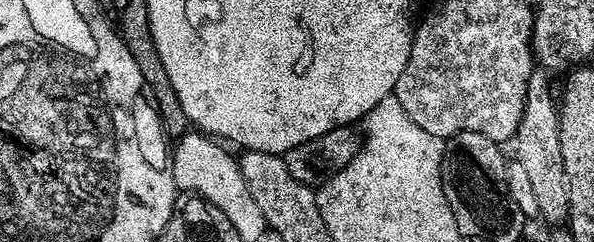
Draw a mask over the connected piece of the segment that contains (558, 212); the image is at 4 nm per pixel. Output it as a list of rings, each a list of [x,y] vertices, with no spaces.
[[[539,70],[532,71],[529,78],[523,117],[513,137],[513,145],[515,144],[513,159],[521,162],[521,166],[525,169],[527,177],[529,177],[533,185],[539,216],[542,219],[547,219],[551,226],[559,226],[569,216],[569,190],[567,189],[567,179],[565,178],[565,166],[561,158],[559,109],[553,92],[551,96],[551,90],[547,86],[546,78],[548,79]]]

